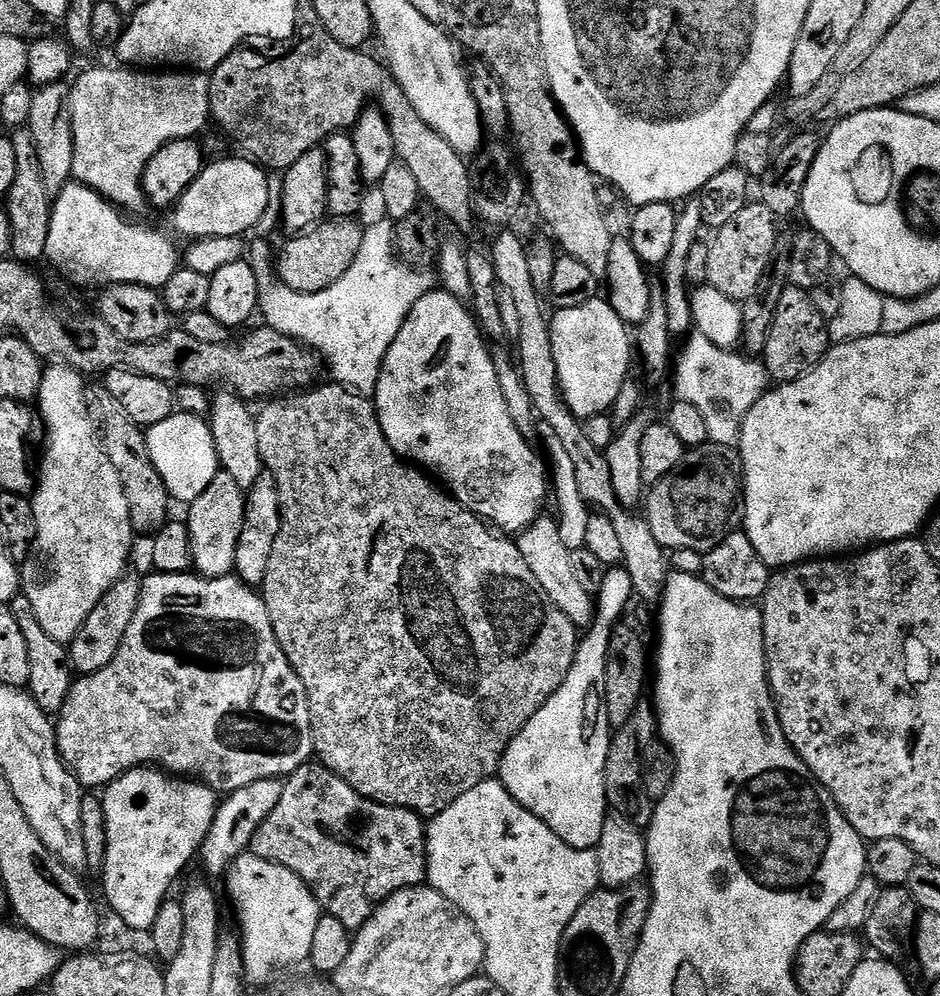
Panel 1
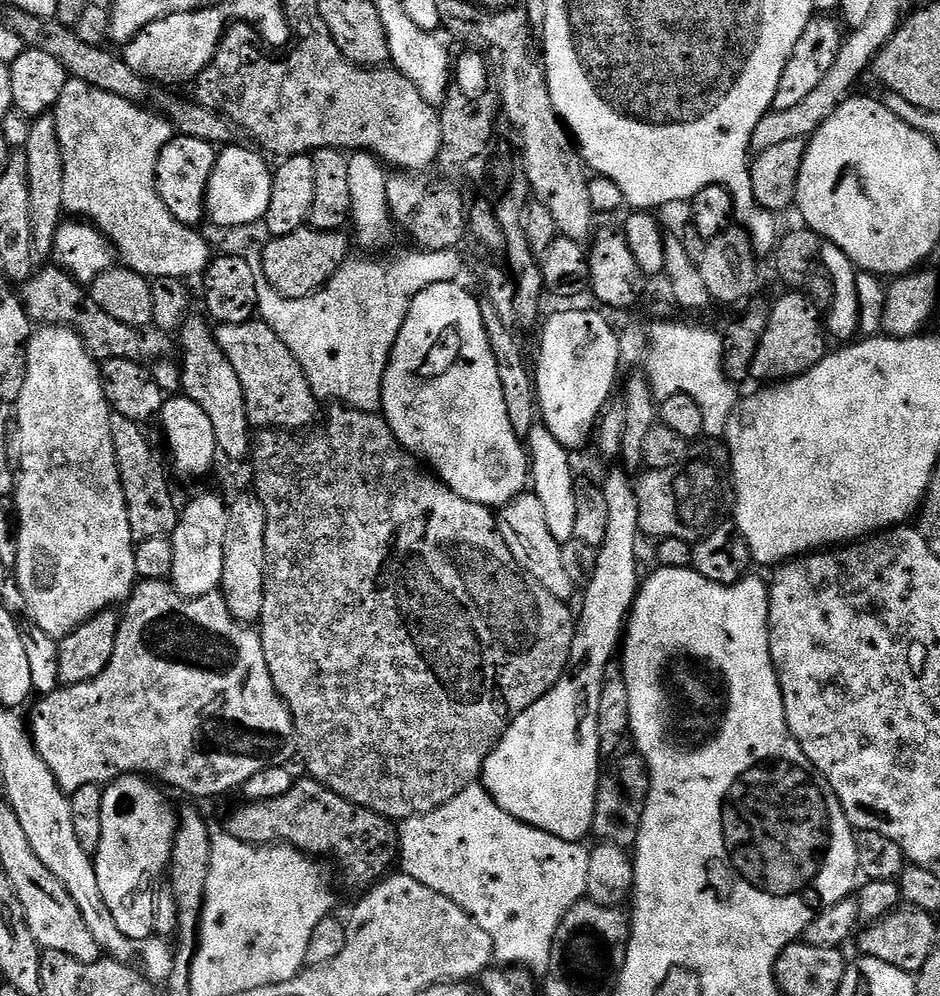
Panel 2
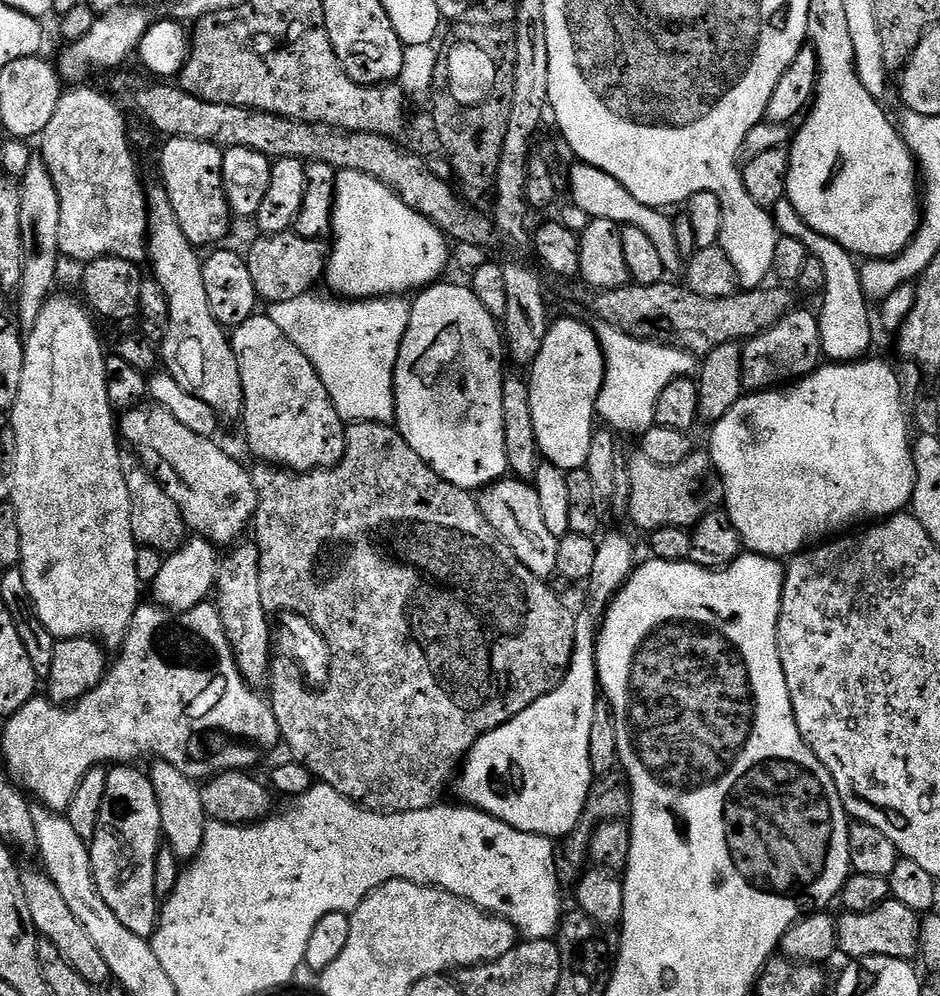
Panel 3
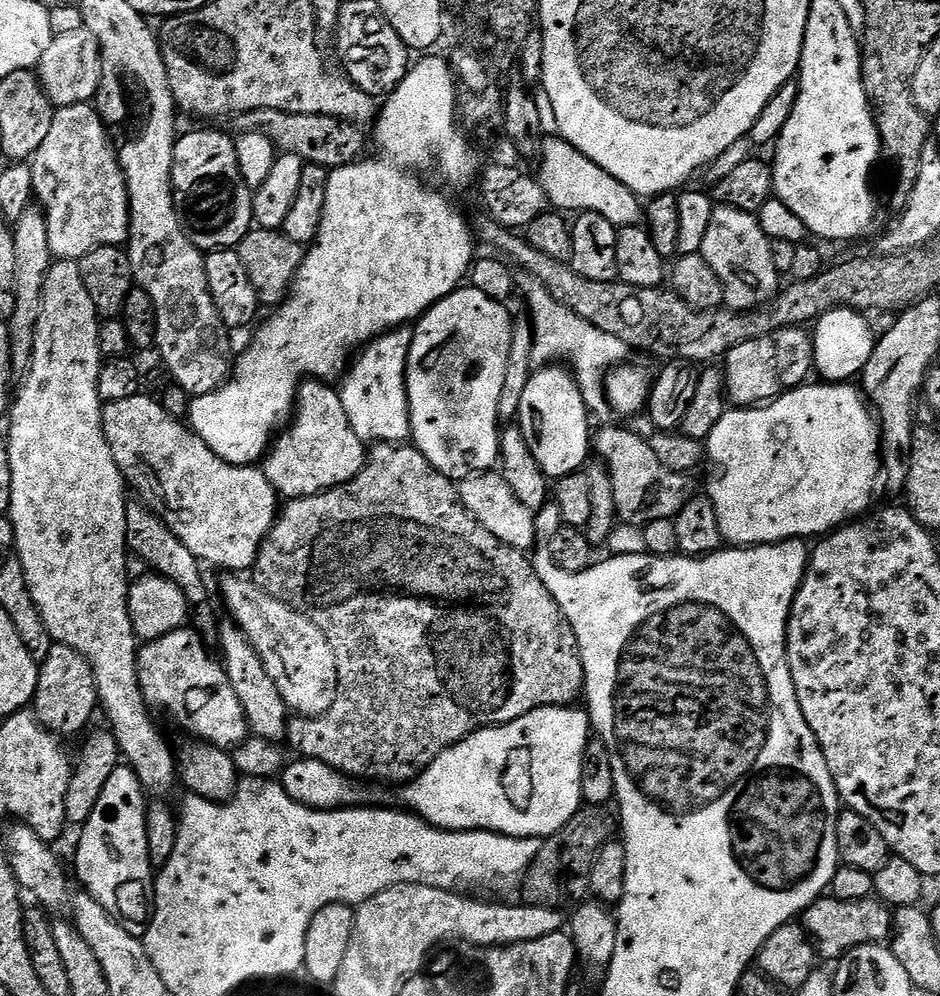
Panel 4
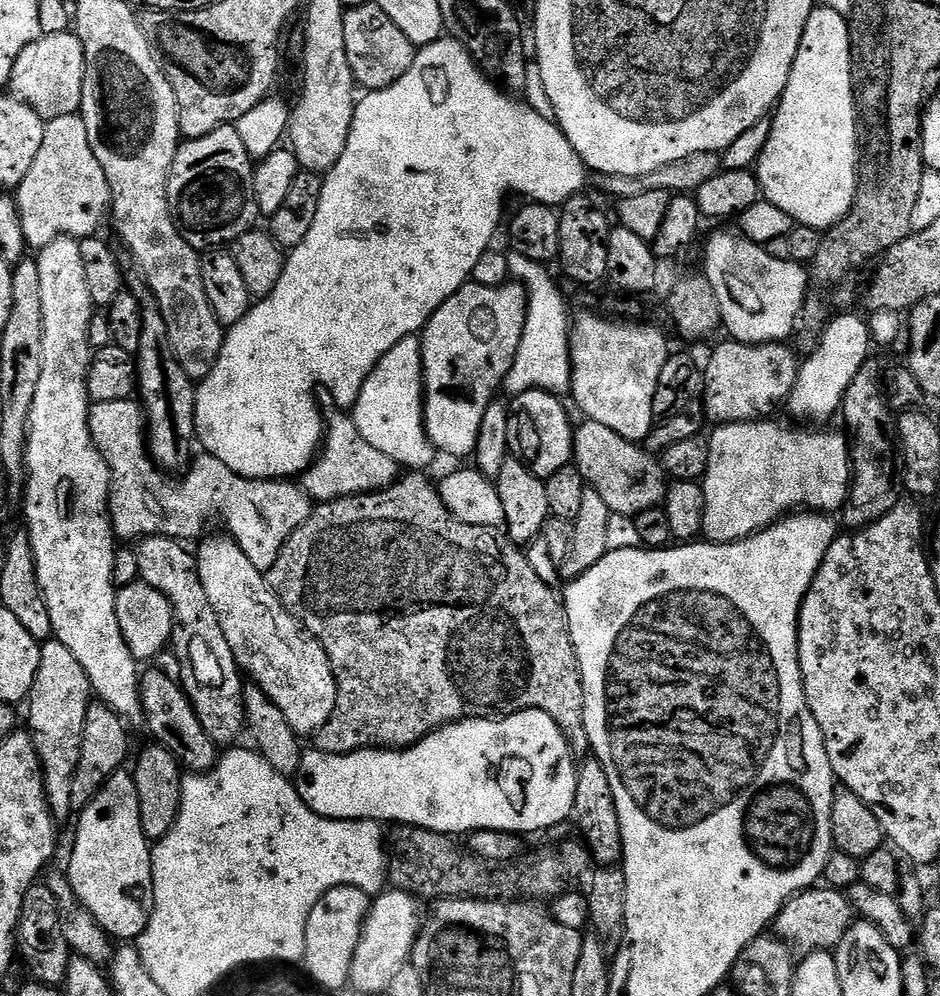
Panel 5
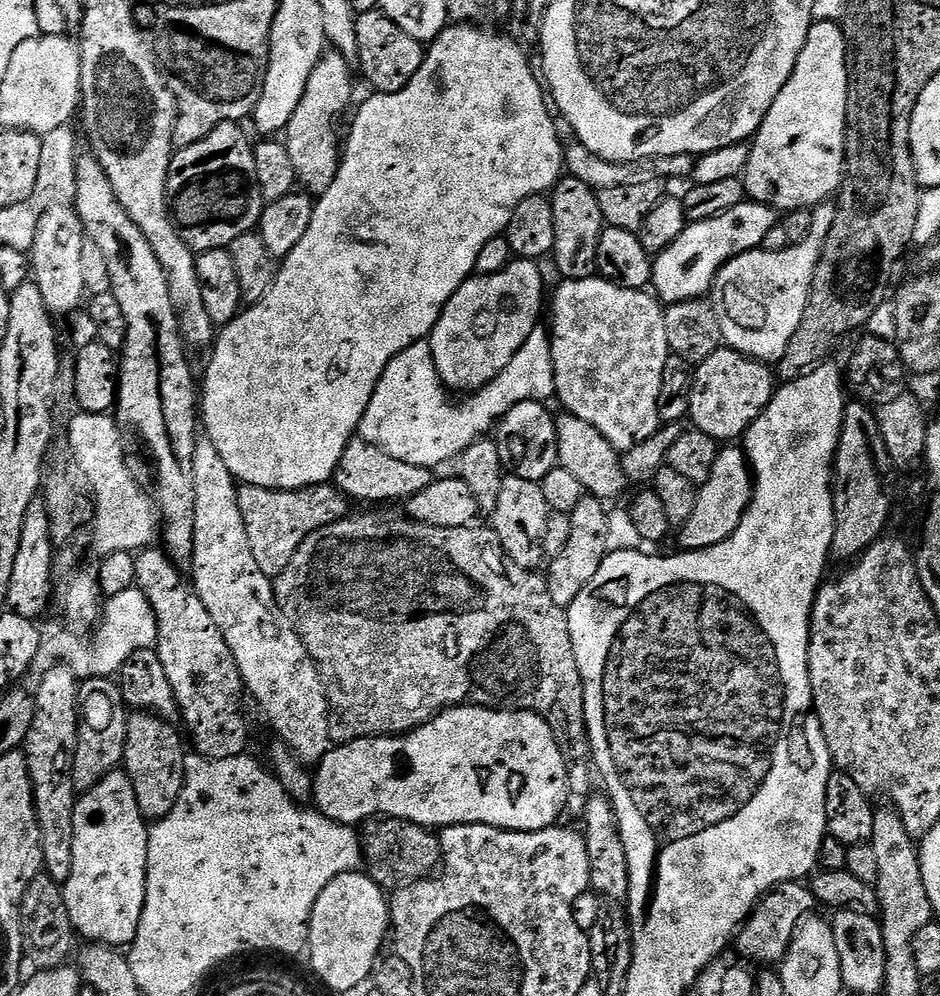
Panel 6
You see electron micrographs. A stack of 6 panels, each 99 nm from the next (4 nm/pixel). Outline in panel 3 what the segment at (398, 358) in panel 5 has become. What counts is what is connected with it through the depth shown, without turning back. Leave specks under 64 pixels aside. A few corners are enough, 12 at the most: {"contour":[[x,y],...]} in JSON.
{"contour":[[404,296],[266,315],[345,422],[392,424]]}

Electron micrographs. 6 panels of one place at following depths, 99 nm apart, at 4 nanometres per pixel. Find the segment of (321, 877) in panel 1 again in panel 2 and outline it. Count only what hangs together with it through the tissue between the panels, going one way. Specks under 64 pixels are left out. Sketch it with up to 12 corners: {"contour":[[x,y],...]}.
{"contour":[[311,778],[245,803],[227,835],[336,856],[359,890],[398,860],[398,828]]}

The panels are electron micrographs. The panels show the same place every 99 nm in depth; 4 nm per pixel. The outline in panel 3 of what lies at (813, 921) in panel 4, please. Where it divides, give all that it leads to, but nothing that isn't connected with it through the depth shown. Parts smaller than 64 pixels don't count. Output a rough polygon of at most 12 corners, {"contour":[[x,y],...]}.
{"contour":[[886,899],[844,912],[836,942],[852,960],[911,961],[922,920]]}

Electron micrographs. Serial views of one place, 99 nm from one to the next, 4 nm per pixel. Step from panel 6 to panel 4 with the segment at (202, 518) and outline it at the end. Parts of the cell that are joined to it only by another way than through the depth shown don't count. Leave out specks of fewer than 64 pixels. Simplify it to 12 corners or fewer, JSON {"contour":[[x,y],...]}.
{"contour":[[228,574],[227,615],[285,706],[326,714],[340,693],[310,617]]}

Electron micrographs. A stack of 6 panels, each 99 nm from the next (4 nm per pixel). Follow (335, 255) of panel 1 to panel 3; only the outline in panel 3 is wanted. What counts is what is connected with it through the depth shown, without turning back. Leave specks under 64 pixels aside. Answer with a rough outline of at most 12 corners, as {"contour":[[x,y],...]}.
{"contour":[[294,230],[257,235],[246,252],[257,297],[309,295],[330,248]]}

